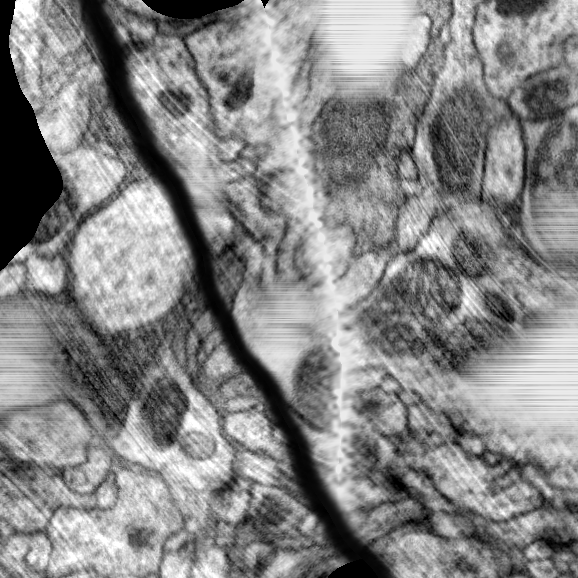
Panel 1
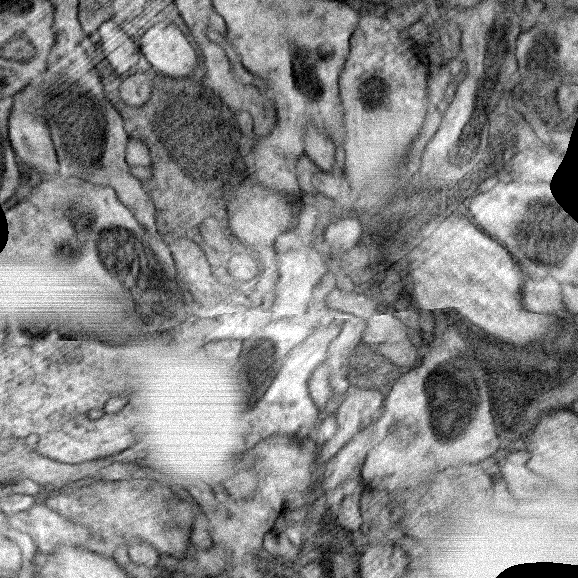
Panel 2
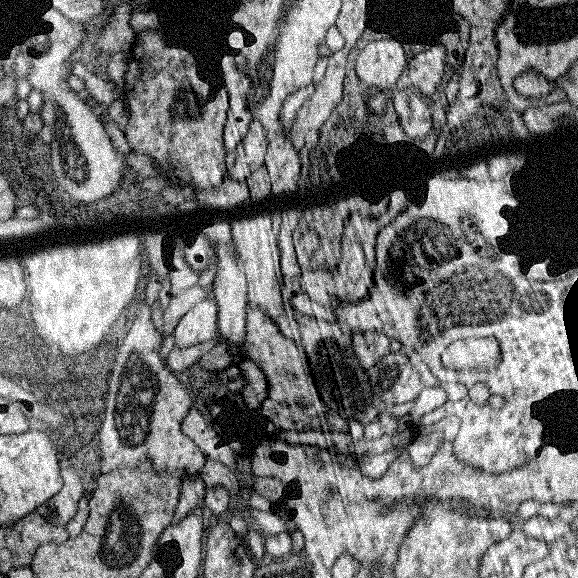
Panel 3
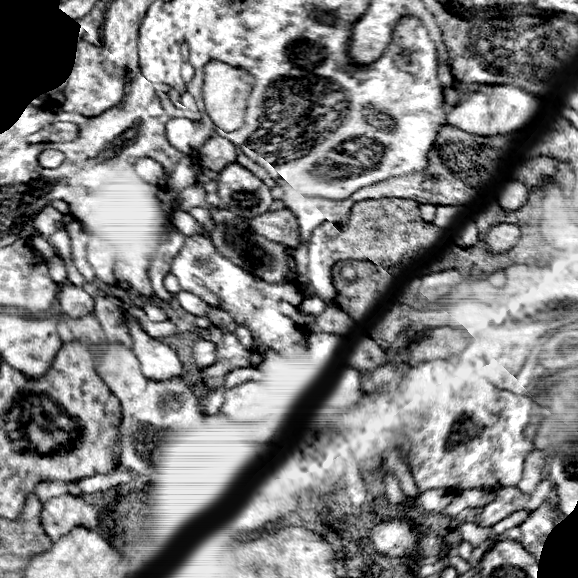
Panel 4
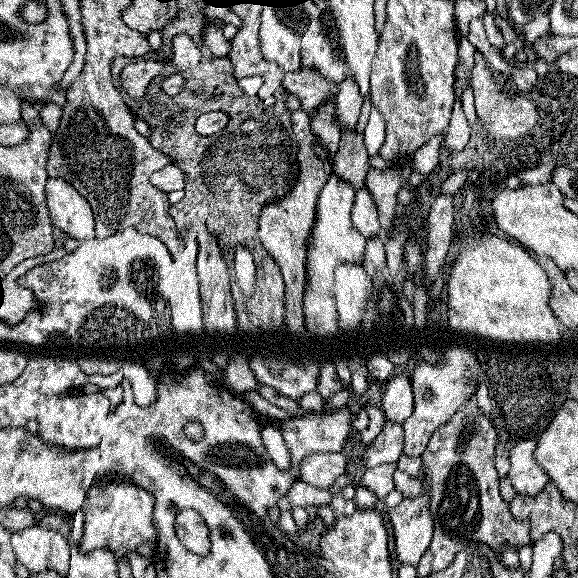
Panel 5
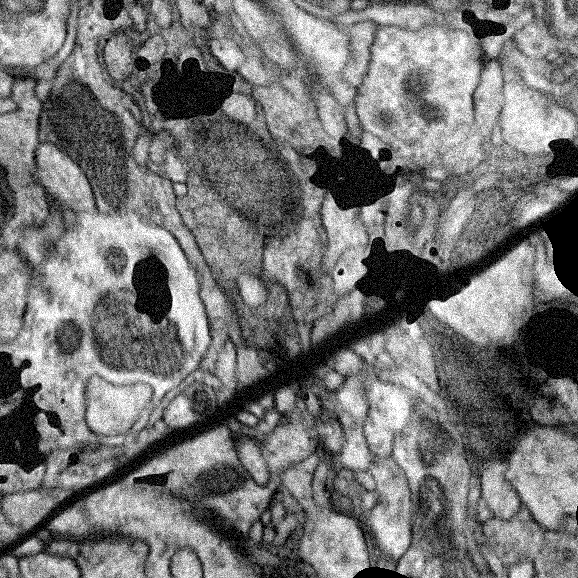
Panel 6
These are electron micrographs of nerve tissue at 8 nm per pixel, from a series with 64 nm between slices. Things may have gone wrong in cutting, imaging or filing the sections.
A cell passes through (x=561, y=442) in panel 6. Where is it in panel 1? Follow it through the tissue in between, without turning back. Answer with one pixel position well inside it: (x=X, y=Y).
(x=51, y=436)

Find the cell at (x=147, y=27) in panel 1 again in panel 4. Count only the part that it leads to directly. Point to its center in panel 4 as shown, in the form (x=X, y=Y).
(x=534, y=463)

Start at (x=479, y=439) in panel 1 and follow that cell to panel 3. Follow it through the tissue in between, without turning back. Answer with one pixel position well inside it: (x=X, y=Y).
(x=480, y=393)

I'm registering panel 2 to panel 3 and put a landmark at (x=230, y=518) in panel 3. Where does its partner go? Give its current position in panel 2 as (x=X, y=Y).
(x=332, y=533)

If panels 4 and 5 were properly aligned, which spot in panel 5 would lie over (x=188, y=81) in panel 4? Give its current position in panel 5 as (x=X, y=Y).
(x=104, y=384)

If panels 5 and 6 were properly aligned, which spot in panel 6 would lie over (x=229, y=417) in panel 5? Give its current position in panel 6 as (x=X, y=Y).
(x=211, y=444)

